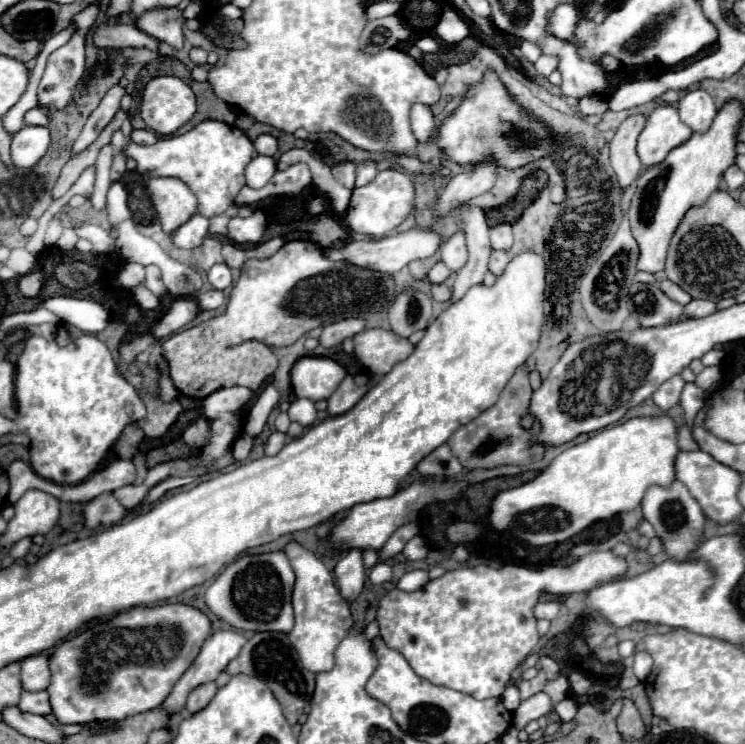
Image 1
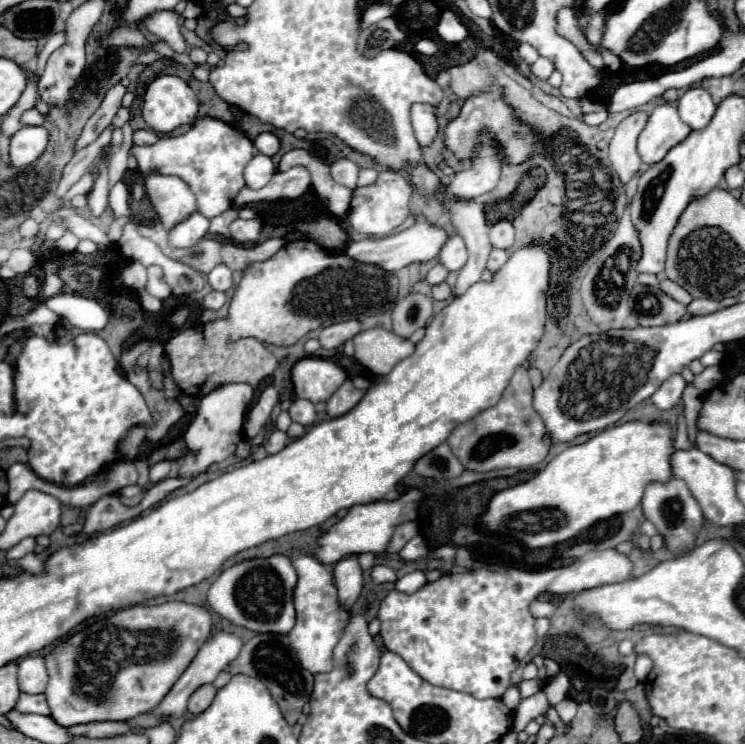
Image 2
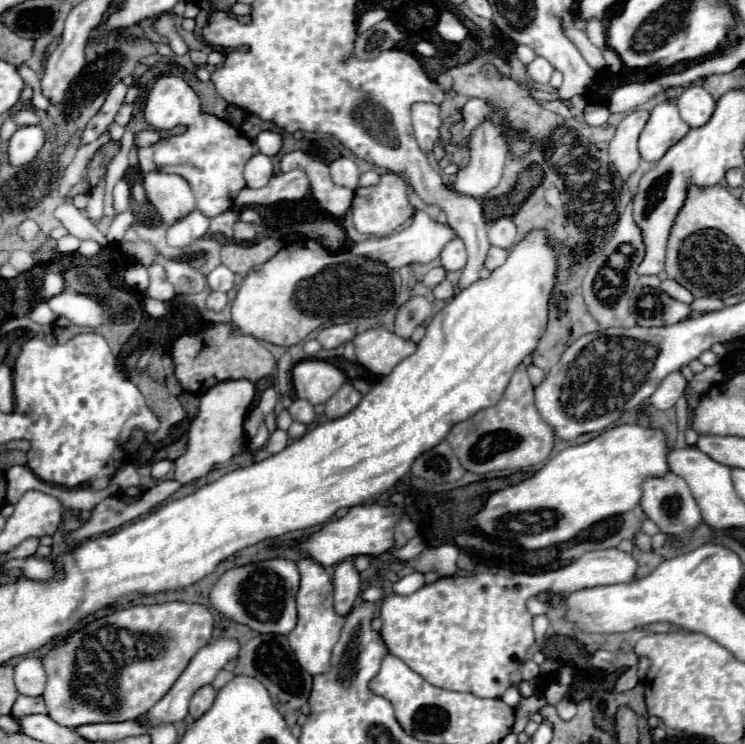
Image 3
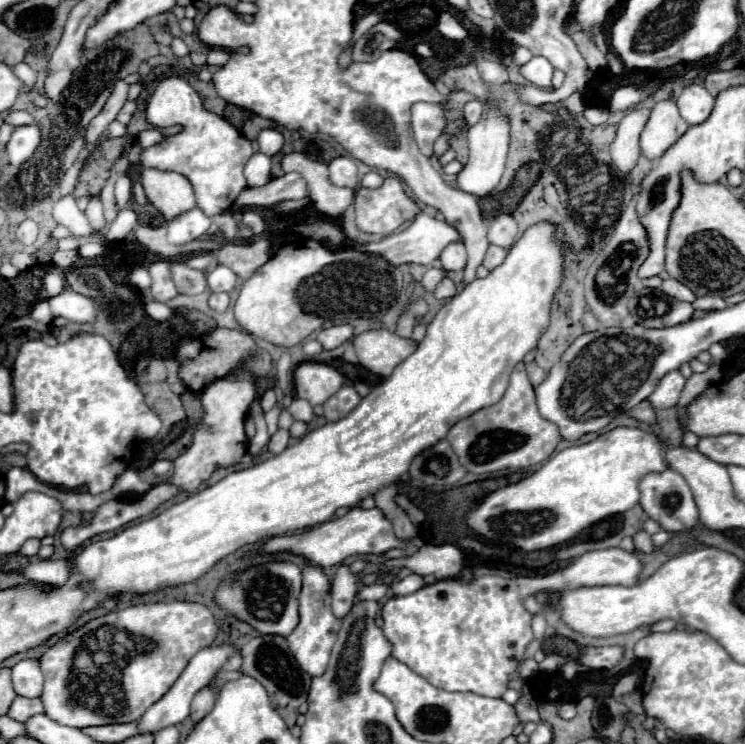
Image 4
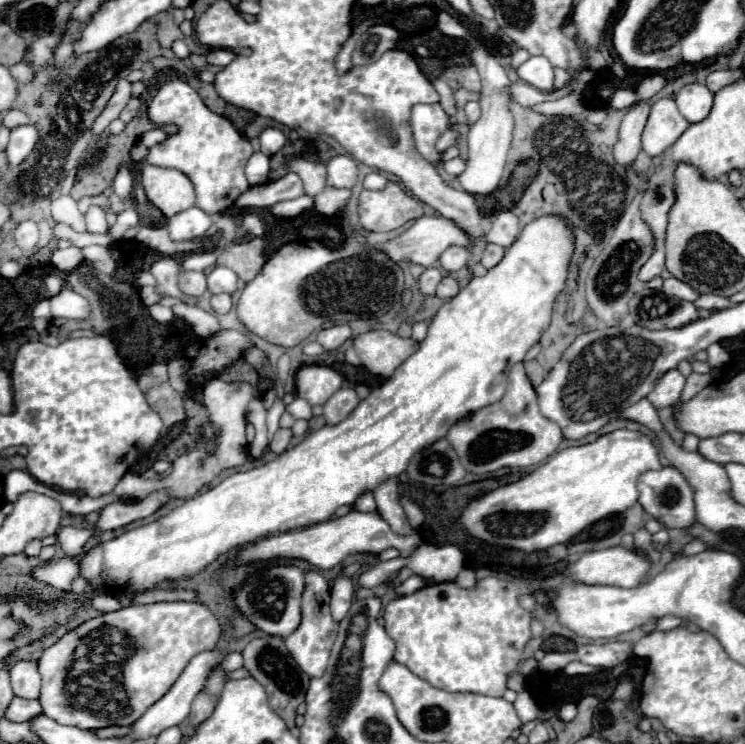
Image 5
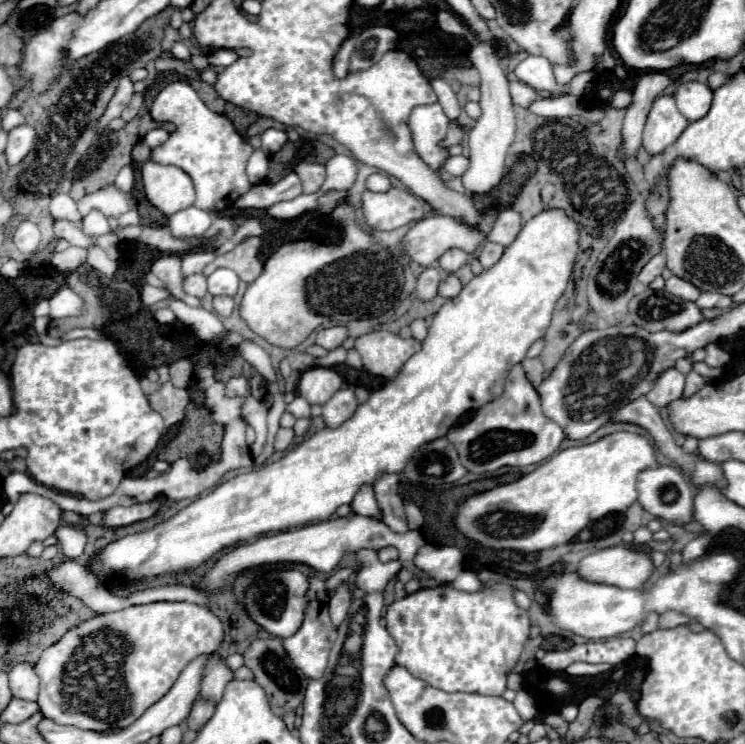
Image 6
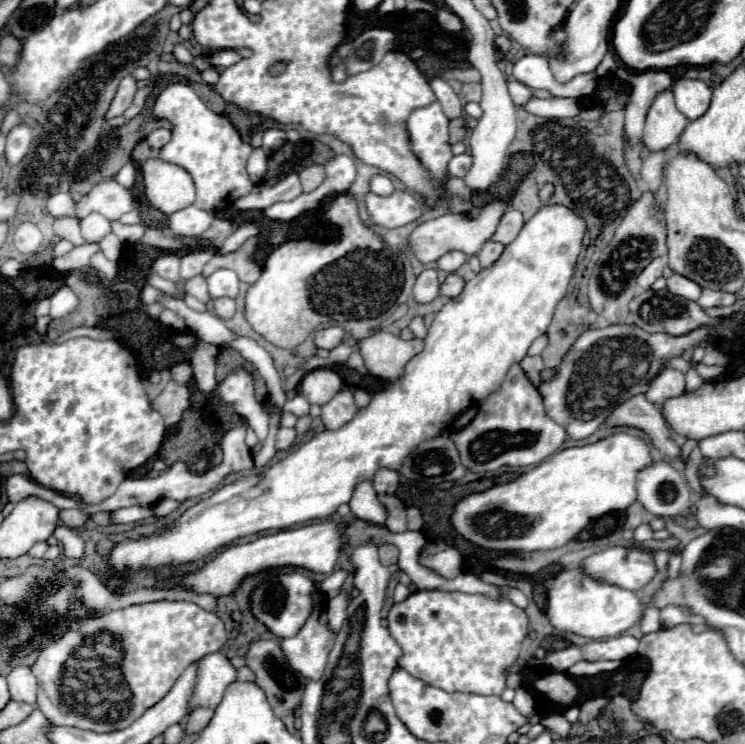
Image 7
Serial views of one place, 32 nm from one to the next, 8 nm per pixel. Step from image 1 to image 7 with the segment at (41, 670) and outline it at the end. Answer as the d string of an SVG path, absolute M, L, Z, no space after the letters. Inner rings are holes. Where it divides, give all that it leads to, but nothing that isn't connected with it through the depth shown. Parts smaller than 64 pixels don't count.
M16 666L8 674L8 688L10 688L12 700L20 700L20 702L28 702L28 704L36 702L38 682L28 666Z

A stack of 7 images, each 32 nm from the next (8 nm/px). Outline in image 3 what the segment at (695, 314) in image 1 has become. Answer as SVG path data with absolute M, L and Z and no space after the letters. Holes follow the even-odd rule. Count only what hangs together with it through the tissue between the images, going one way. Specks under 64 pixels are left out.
M698 298L690 304L690 310L692 312L700 312L700 314L706 314L706 312L716 312L716 310L722 310L724 304L722 300L718 298Z

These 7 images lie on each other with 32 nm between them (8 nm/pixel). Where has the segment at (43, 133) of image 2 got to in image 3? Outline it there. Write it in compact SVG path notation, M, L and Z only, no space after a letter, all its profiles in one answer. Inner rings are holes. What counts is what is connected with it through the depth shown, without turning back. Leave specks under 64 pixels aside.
M22 126L14 132L8 144L8 160L12 166L30 164L46 142L46 132L40 126Z

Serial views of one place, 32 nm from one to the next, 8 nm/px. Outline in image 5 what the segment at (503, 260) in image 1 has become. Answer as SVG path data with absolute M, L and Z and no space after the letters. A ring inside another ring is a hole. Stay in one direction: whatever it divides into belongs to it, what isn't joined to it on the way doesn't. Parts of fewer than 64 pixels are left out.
M488 244L486 250L484 250L484 256L482 256L482 266L486 266L488 270L494 268L502 258L504 258L504 248L496 246L496 244Z

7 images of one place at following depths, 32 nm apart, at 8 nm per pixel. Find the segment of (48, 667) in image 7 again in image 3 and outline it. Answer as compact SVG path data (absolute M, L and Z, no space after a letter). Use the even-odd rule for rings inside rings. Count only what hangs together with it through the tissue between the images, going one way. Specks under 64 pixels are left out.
M164 602L164 604L134 604L118 608L112 614L98 618L82 630L60 640L42 660L48 674L44 702L48 704L48 716L60 726L82 726L100 722L124 722L144 716L178 680L192 656L212 640L214 618L202 604L188 602Z

